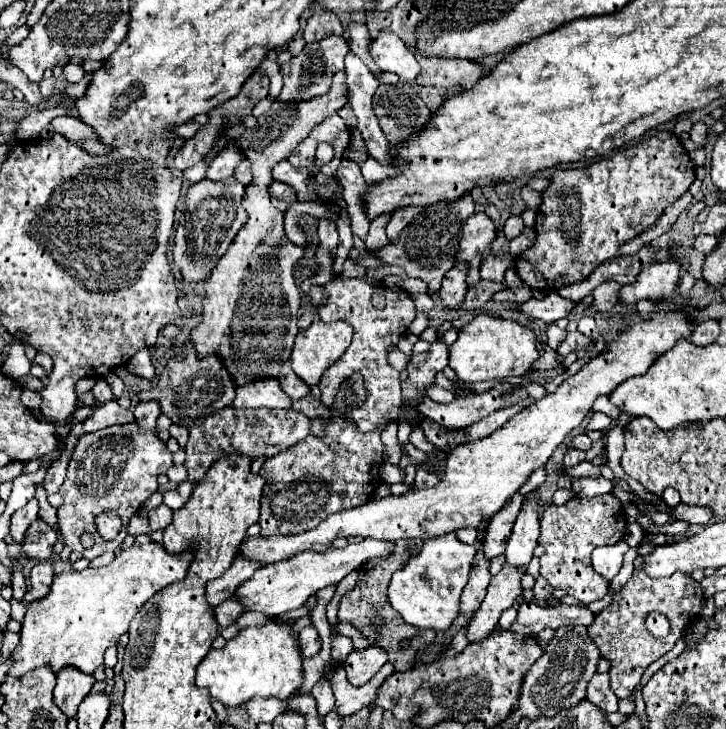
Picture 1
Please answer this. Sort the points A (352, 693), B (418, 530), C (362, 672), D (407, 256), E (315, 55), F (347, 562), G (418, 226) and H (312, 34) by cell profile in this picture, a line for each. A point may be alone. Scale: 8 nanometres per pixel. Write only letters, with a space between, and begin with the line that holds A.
A
B
C
D G
E
F
H

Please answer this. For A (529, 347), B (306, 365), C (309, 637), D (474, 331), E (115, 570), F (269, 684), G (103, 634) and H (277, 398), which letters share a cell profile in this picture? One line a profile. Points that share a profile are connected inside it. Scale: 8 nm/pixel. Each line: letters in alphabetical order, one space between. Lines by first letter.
A D
B
C
E G
F
H

